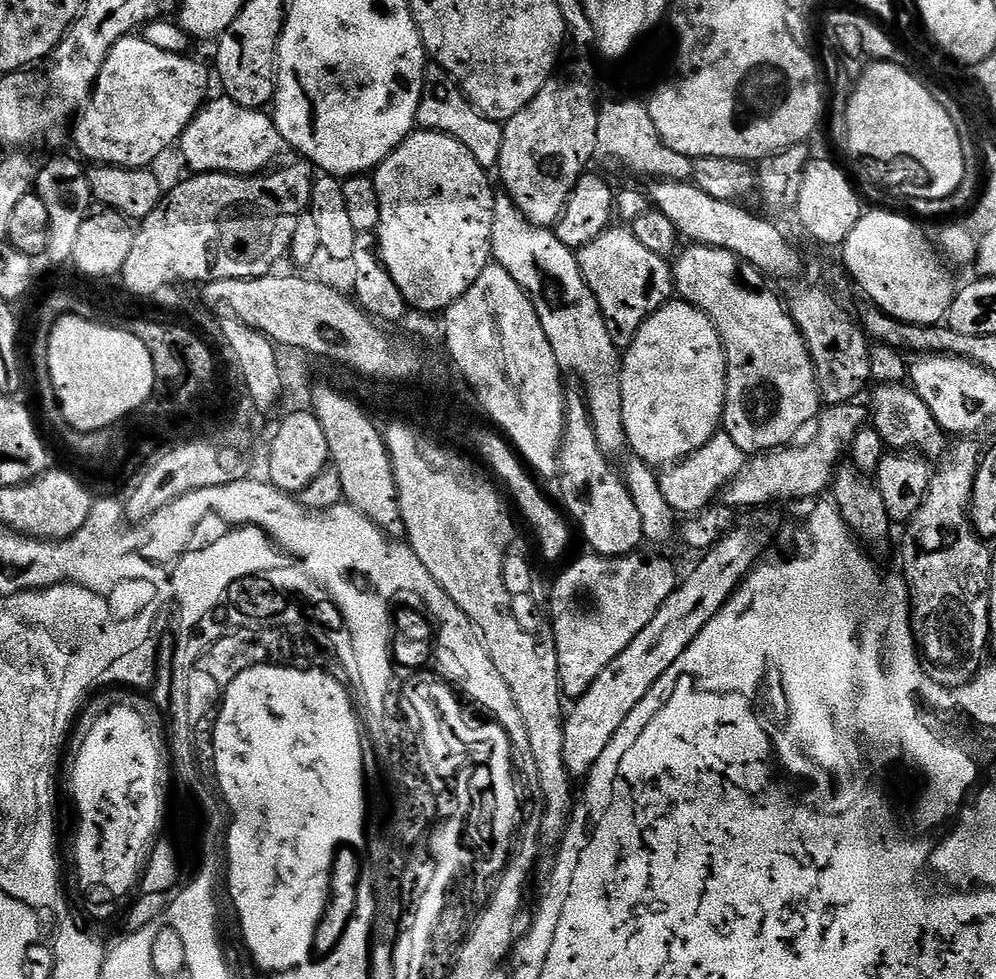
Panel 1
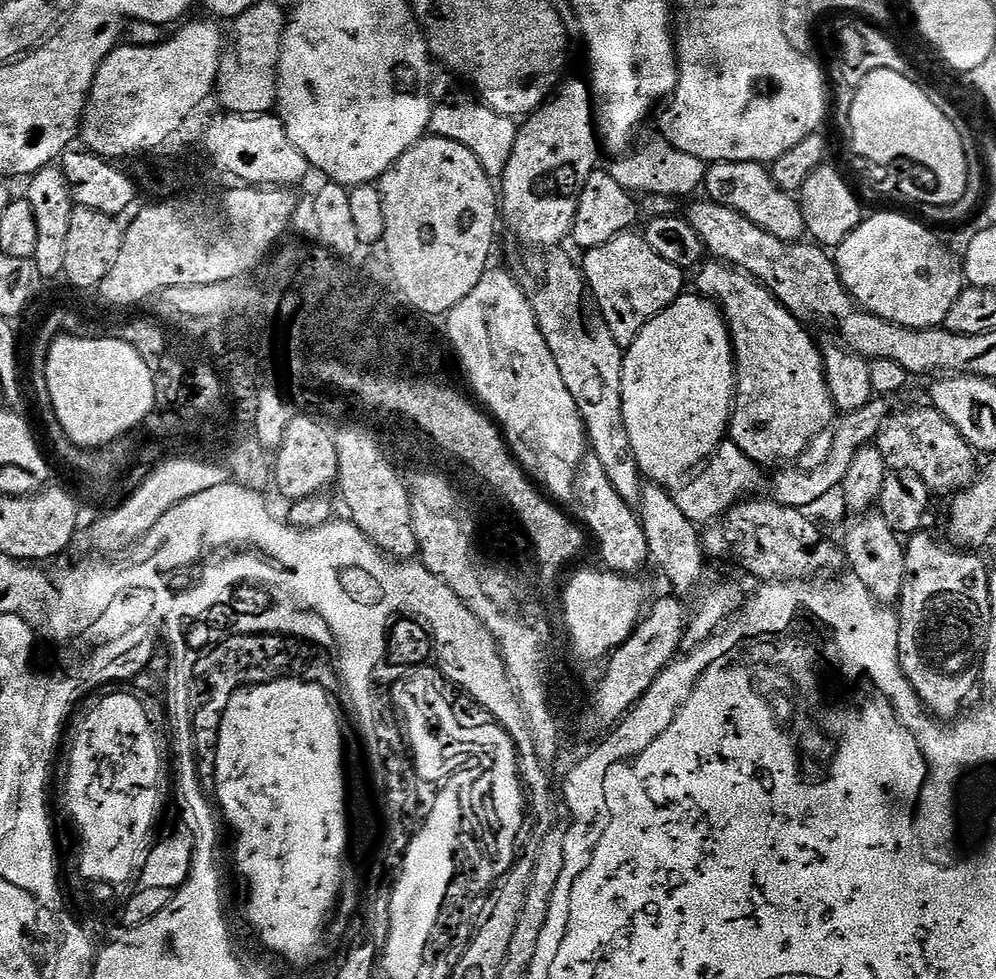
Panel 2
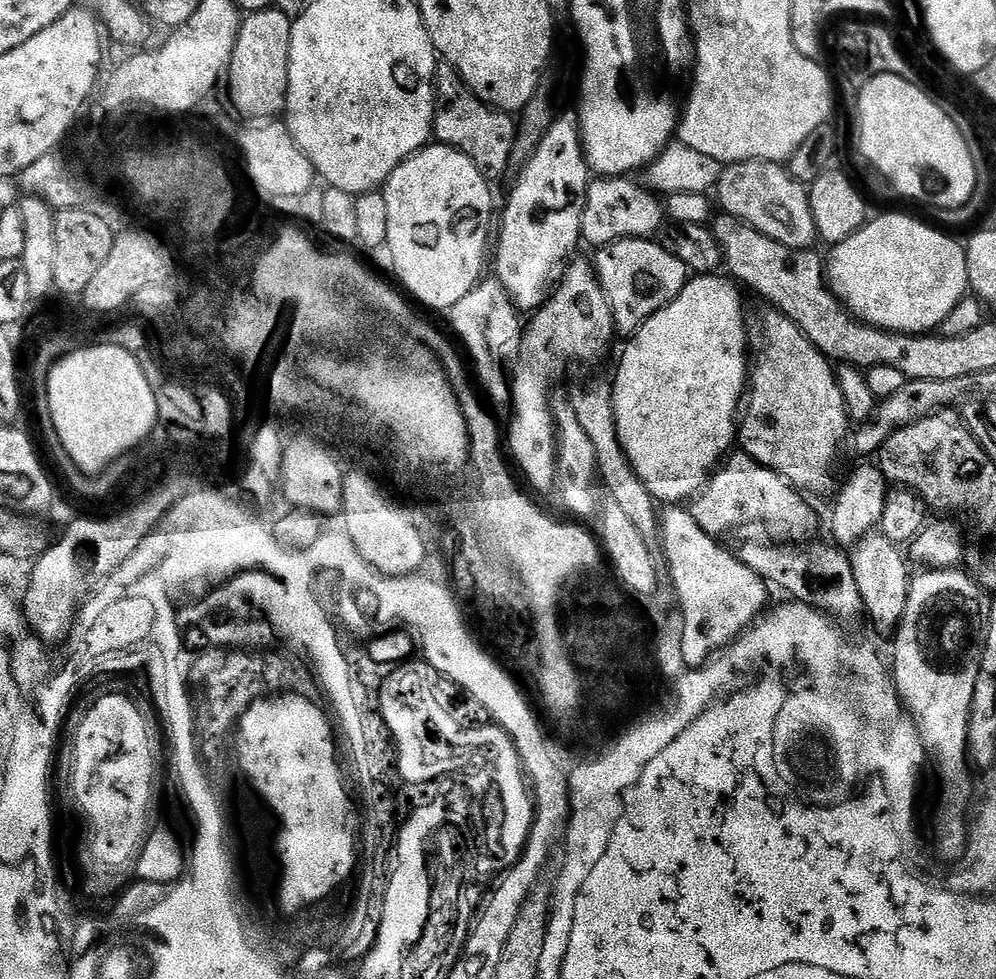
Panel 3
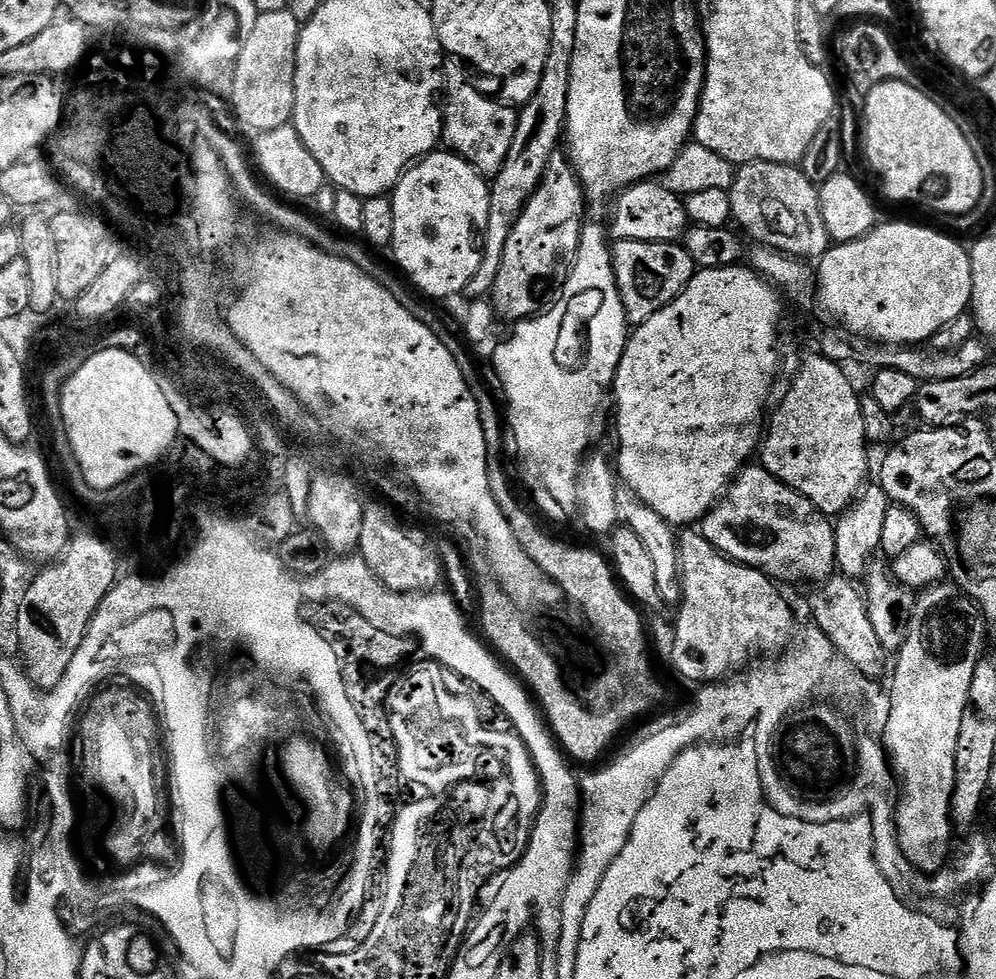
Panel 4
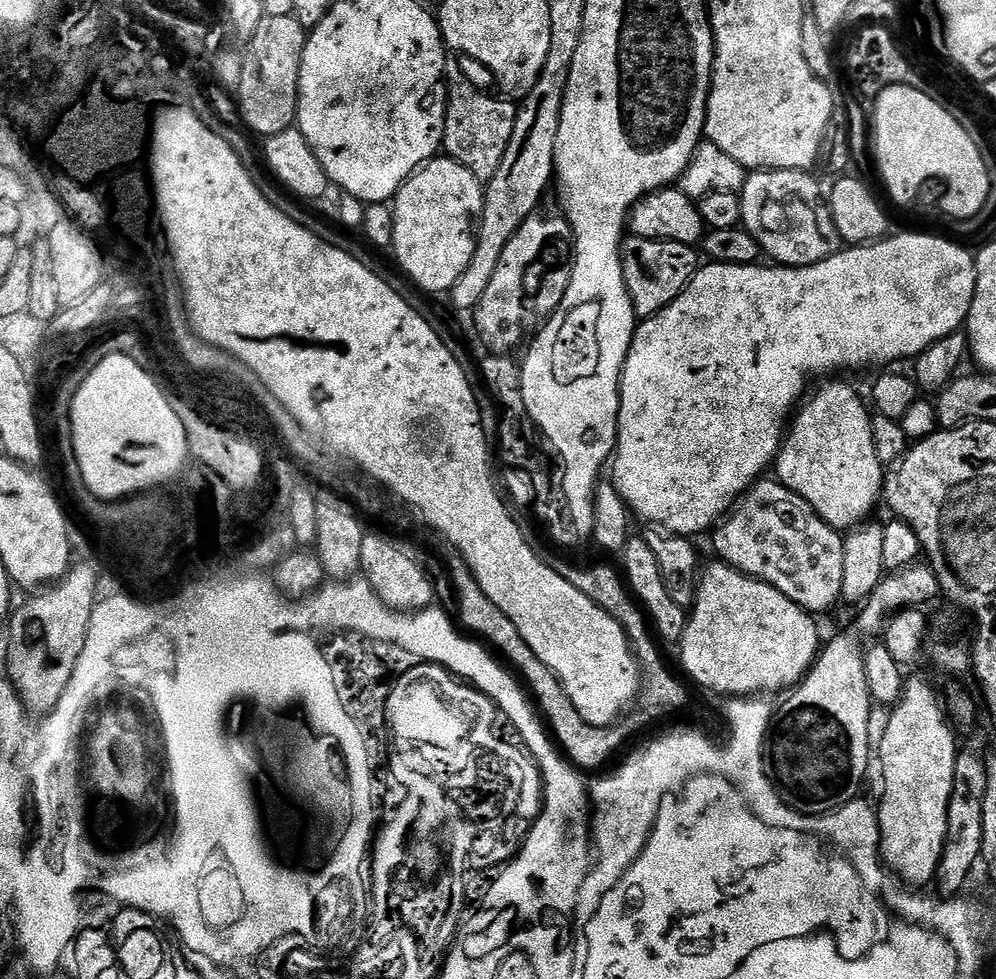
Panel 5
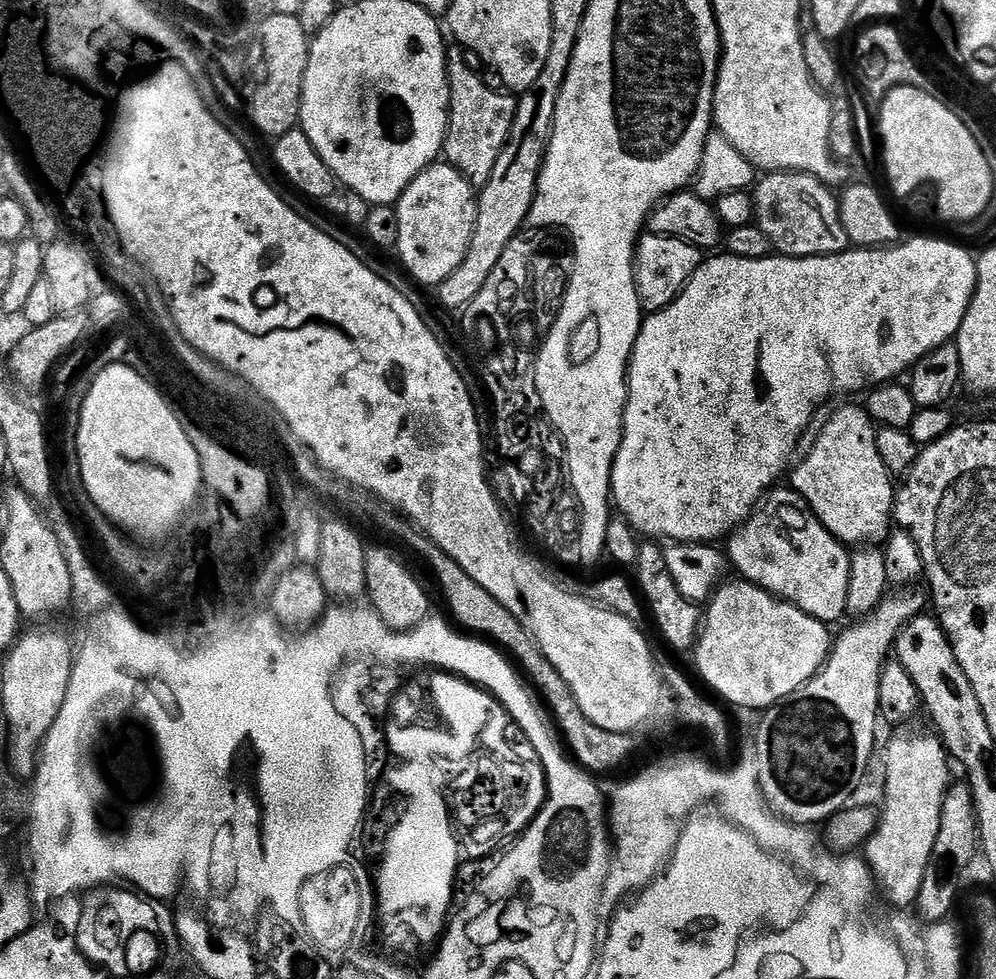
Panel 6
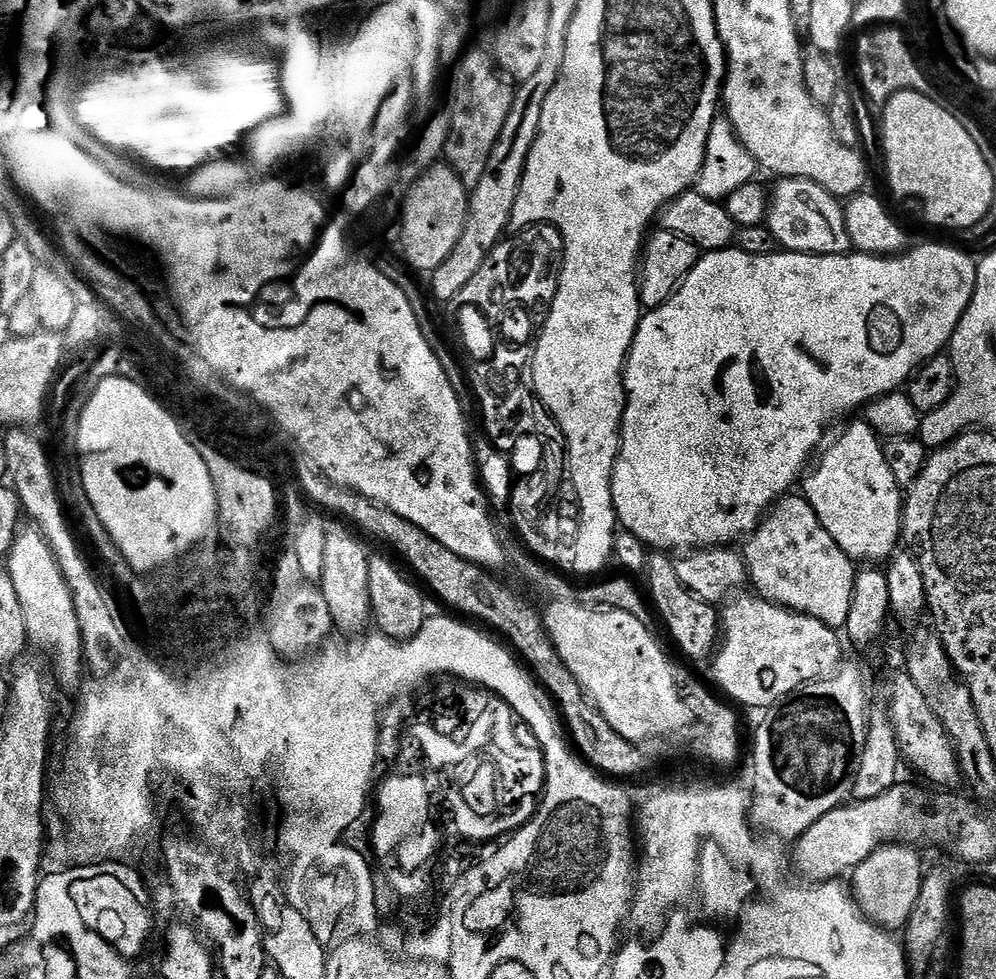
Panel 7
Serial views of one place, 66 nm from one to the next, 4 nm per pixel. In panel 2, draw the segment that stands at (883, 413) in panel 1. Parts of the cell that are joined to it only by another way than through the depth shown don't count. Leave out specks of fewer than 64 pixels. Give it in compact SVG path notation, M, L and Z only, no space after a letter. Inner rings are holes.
M931 406L893 411L882 426L874 445L881 451L888 470L913 472L933 493L955 494L972 484L978 475L977 453L947 418Z

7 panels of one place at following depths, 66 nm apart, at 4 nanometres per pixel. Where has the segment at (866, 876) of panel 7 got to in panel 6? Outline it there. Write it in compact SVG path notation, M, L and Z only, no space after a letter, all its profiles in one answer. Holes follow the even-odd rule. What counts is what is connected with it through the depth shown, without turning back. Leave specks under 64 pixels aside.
M904 732L901 736L894 737L884 752L884 809L879 809L875 832L866 841L866 859L879 895L893 909L907 909L915 905L918 898L923 874L926 873L930 854L938 839L943 800L950 783L948 764L950 765L948 750L935 734L927 736L924 732Z

